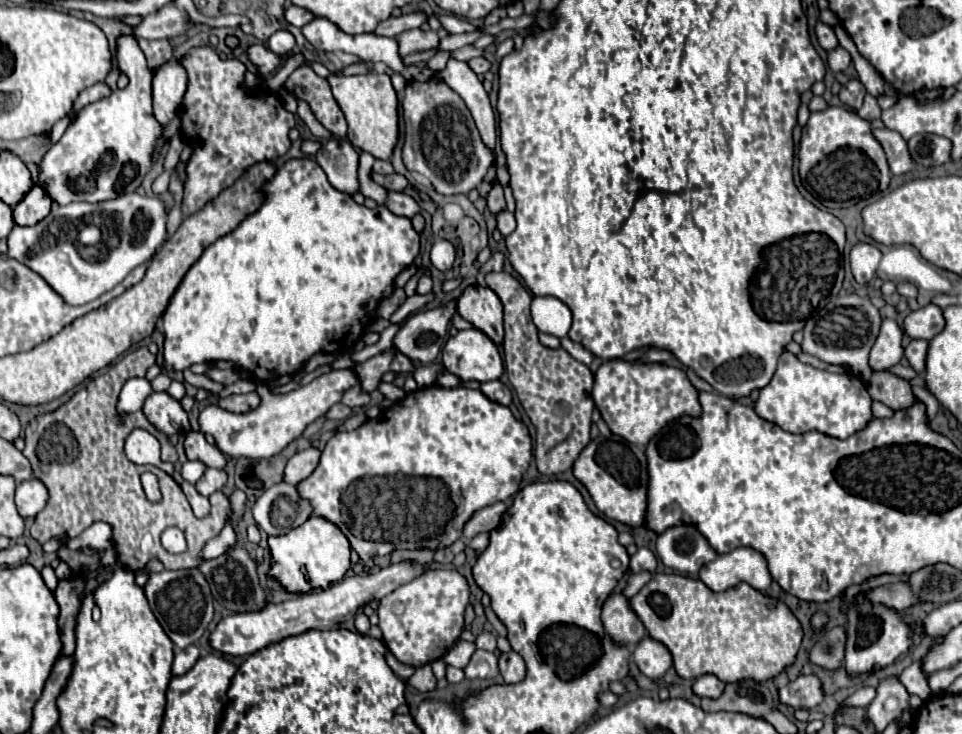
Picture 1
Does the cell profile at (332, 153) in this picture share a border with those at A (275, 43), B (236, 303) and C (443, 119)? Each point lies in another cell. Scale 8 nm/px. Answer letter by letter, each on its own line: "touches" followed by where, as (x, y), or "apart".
A: apart
B: touches (328, 180)
C: apart

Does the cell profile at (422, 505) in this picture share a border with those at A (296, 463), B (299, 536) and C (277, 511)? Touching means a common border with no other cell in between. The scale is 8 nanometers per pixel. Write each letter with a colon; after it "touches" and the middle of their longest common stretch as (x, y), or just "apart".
A: touches (312, 472)
B: touches (337, 526)
C: touches (304, 499)

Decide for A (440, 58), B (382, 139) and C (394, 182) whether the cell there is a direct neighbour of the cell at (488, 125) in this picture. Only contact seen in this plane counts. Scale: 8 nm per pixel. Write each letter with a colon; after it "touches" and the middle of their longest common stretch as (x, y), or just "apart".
A: touches (445, 66)
B: apart
C: apart

